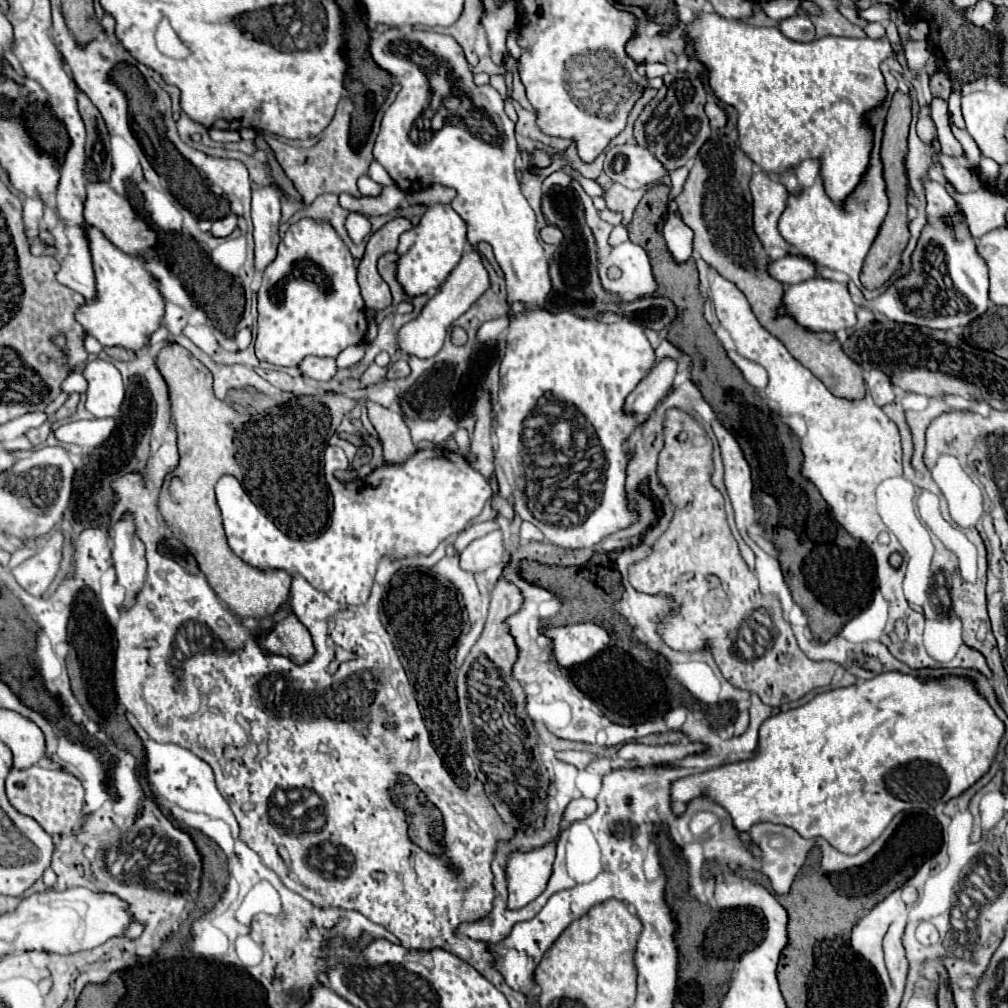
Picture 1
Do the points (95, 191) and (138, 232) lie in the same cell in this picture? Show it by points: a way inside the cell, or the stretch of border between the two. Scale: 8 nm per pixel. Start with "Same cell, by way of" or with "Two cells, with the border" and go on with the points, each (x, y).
Same cell, by way of (93, 200)

